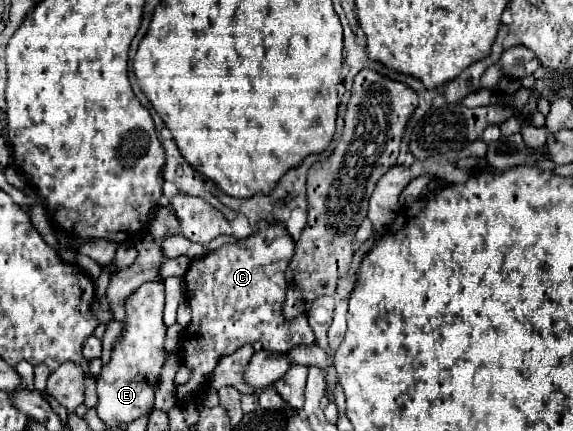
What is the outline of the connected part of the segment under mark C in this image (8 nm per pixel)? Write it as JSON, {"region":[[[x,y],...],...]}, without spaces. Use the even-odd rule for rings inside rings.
{"region":[[[270,223],[266,229],[256,231],[254,235],[246,239],[238,239],[234,243],[226,243],[216,251],[210,251],[202,259],[194,259],[188,273],[186,273],[186,295],[188,295],[188,305],[192,309],[192,321],[184,331],[184,365],[190,367],[192,379],[186,385],[178,387],[176,397],[180,403],[188,403],[190,399],[196,399],[200,395],[198,387],[206,385],[216,363],[220,357],[234,353],[242,345],[252,345],[256,341],[264,343],[264,349],[274,351],[274,353],[286,353],[296,345],[312,345],[314,343],[314,333],[308,325],[306,315],[294,317],[294,321],[286,321],[282,317],[282,301],[286,299],[286,265],[290,263],[290,257],[294,255],[294,239],[286,231],[282,223]]]}

